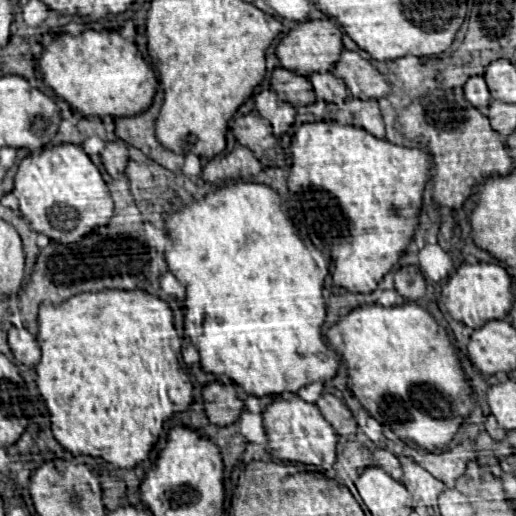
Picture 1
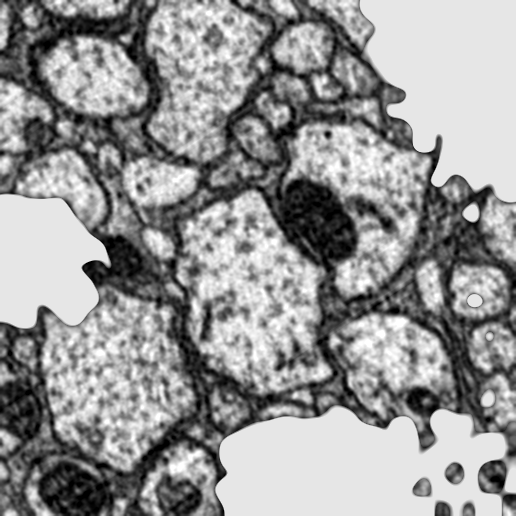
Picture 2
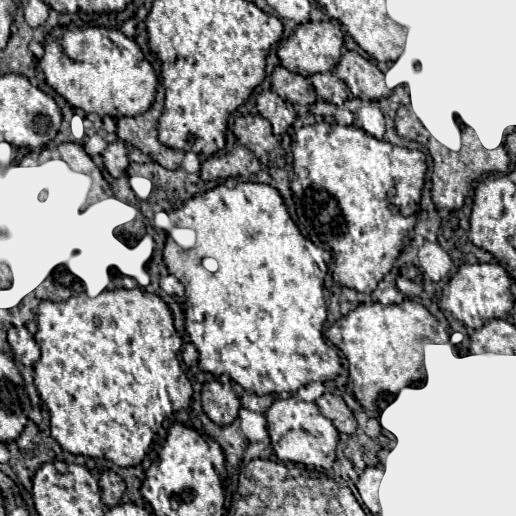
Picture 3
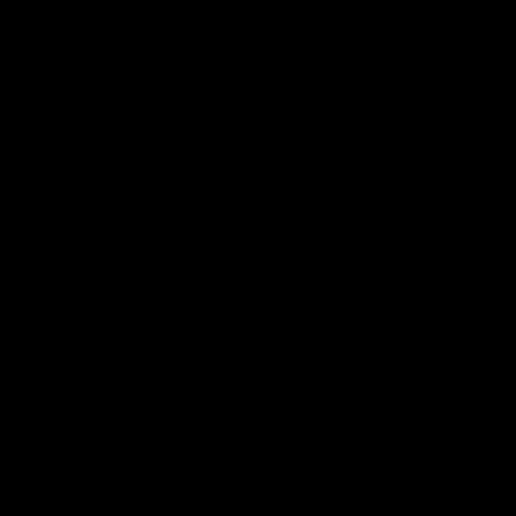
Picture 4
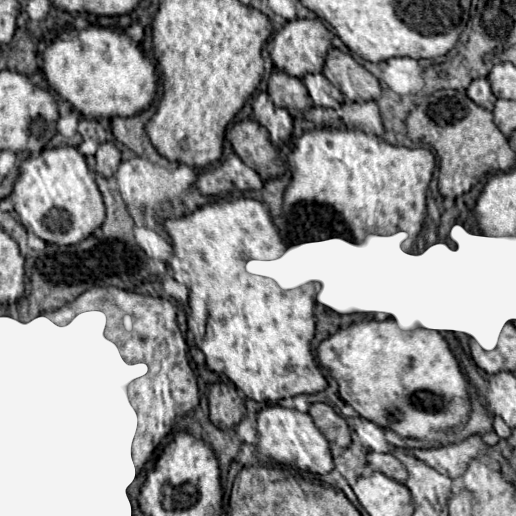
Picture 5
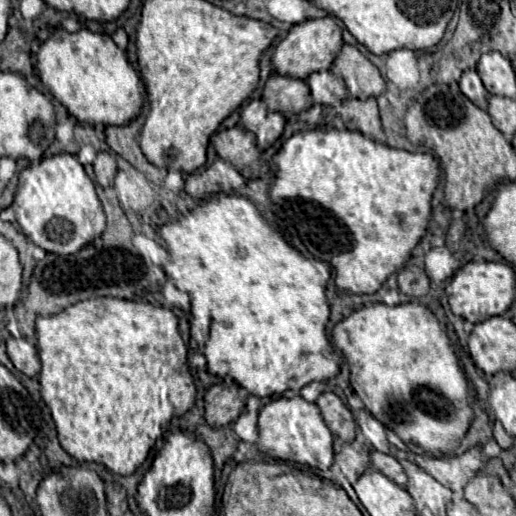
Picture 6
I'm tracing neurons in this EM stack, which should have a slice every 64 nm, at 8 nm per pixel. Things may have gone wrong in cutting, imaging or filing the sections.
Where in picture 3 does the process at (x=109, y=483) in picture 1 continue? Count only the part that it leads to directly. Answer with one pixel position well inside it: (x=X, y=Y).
(x=113, y=488)

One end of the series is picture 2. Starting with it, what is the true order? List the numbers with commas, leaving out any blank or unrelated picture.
2, 5, 6, 1, 3

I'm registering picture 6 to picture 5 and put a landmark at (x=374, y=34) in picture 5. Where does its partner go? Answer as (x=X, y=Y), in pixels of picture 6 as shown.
(x=378, y=26)

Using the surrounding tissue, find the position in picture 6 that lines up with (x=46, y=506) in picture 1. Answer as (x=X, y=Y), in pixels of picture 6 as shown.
(x=54, y=515)

